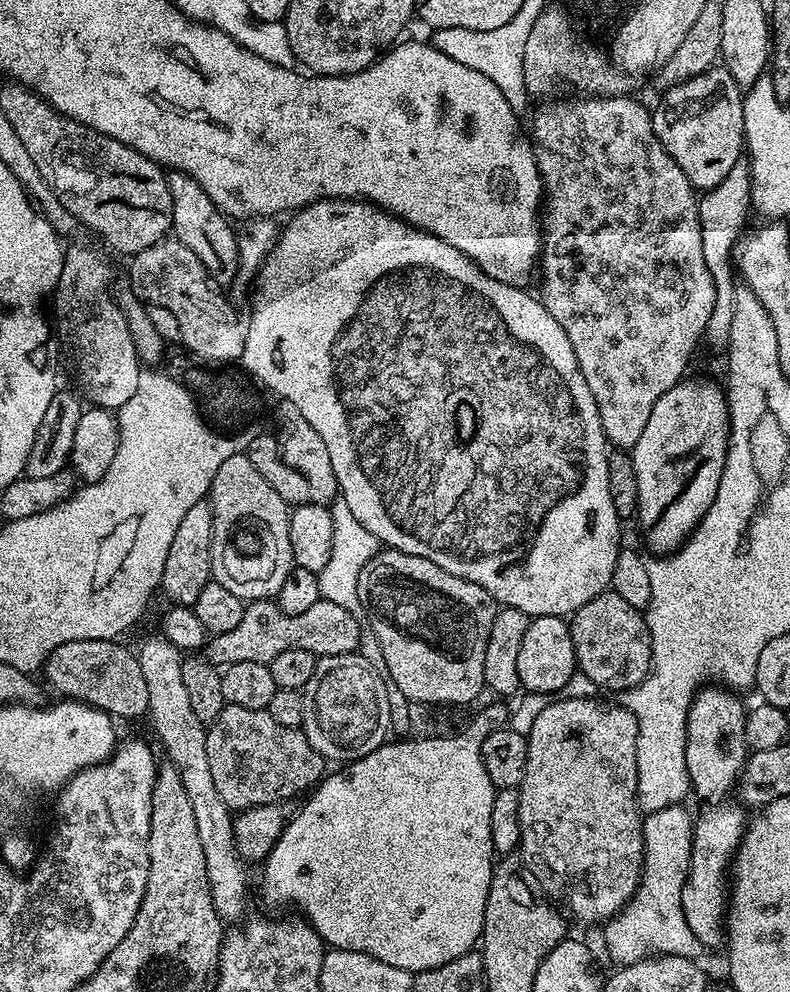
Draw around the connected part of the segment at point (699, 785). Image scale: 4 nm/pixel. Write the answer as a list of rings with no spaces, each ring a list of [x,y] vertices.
[[[704,686],[697,691],[688,711],[688,745],[684,761],[688,766],[691,791],[708,804],[720,804],[728,791],[737,787],[744,762],[750,755],[744,734],[746,704],[723,686]]]

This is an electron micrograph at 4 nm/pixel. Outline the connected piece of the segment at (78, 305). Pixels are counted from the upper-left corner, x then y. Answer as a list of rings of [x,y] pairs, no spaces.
[[[69,247],[50,308],[56,311],[55,331],[56,328],[60,331],[61,338],[72,351],[83,399],[98,408],[118,410],[126,406],[134,390],[138,390],[142,365],[134,350],[134,338],[130,338],[130,326],[126,326],[126,318],[119,313],[113,293],[108,293],[111,284],[109,268],[90,249]]]

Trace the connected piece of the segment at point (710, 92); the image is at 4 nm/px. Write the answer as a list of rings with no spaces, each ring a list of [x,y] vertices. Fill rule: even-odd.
[[[713,66],[702,74],[689,80],[683,80],[663,93],[664,101],[660,109],[652,112],[654,134],[662,142],[664,149],[678,162],[682,174],[697,190],[712,189],[719,185],[733,169],[734,164],[742,159],[745,151],[744,142],[744,96],[740,85],[734,82],[730,70],[723,66]]]

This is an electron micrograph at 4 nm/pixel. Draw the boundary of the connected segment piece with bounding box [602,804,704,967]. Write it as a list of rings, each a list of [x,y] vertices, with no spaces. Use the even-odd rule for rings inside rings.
[[[675,804],[647,813],[643,819],[644,868],[630,903],[602,928],[604,946],[614,964],[624,967],[636,964],[651,953],[699,959],[704,952],[683,908],[683,891],[692,861],[693,817],[685,805]],[[650,951],[656,952],[650,952]]]

